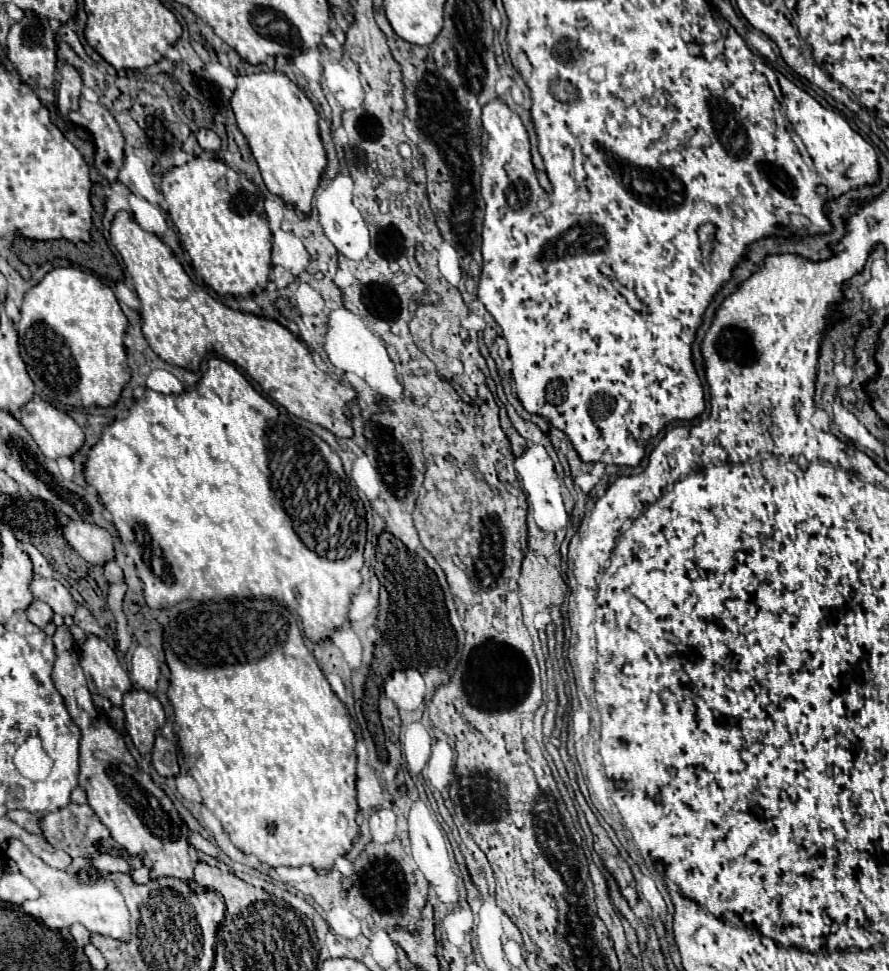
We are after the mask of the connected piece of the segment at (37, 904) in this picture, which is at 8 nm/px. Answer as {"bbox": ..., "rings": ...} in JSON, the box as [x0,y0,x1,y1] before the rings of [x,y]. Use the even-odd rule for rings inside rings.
{"bbox":[6,839,130,941],"rings":[[[16,839],[8,841],[6,857],[14,859],[20,873],[26,875],[40,889],[42,897],[38,901],[26,901],[24,911],[28,915],[40,919],[44,925],[48,925],[48,929],[60,930],[62,927],[70,927],[74,923],[82,923],[92,933],[102,933],[102,935],[118,939],[118,941],[130,941],[130,923],[128,923],[128,909],[126,909],[124,897],[122,897],[122,893],[118,893],[118,889],[114,889],[114,883],[106,879],[106,875],[108,875],[106,871],[96,871],[98,883],[78,885],[74,875],[48,867],[40,857],[32,855],[24,847],[22,841],[16,841]]]}

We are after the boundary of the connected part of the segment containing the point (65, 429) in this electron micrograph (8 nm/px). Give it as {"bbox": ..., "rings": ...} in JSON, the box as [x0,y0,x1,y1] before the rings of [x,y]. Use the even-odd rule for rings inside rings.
{"bbox":[20,397,84,459],"rings":[[[40,397],[22,407],[20,423],[50,459],[72,457],[84,445],[82,427],[66,411],[52,407]]]}

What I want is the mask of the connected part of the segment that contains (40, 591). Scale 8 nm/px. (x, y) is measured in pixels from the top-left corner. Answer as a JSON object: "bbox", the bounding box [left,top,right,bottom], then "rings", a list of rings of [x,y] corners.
{"bbox":[30,575,78,617],"rings":[[[36,575],[30,589],[36,599],[48,603],[54,609],[54,613],[58,613],[62,617],[72,617],[78,607],[78,603],[72,599],[70,591],[56,579],[42,579]]]}

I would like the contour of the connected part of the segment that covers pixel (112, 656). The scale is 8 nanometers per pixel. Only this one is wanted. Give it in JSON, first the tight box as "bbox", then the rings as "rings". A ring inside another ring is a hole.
{"bbox":[80,635,132,707],"rings":[[[88,635],[80,649],[80,665],[84,669],[88,689],[110,699],[112,705],[122,707],[122,697],[132,689],[132,683],[128,673],[120,667],[114,649],[94,635]]]}

